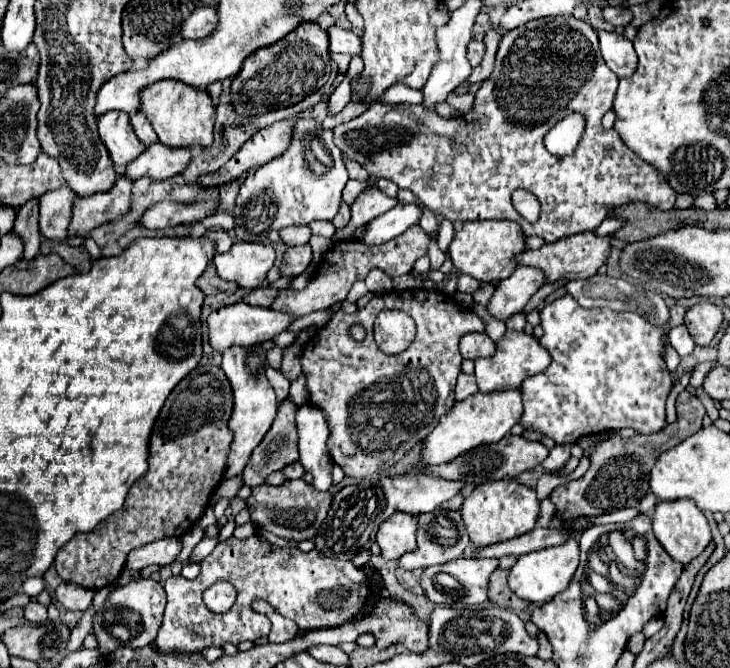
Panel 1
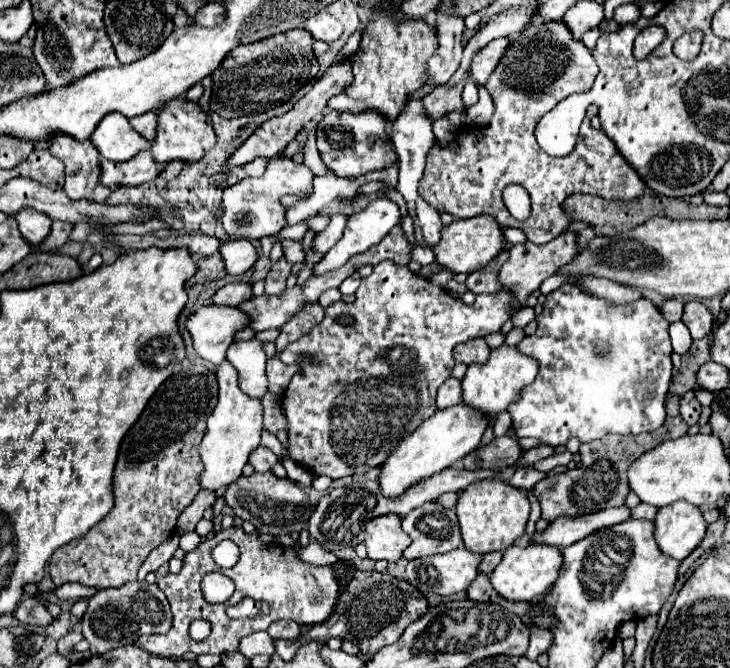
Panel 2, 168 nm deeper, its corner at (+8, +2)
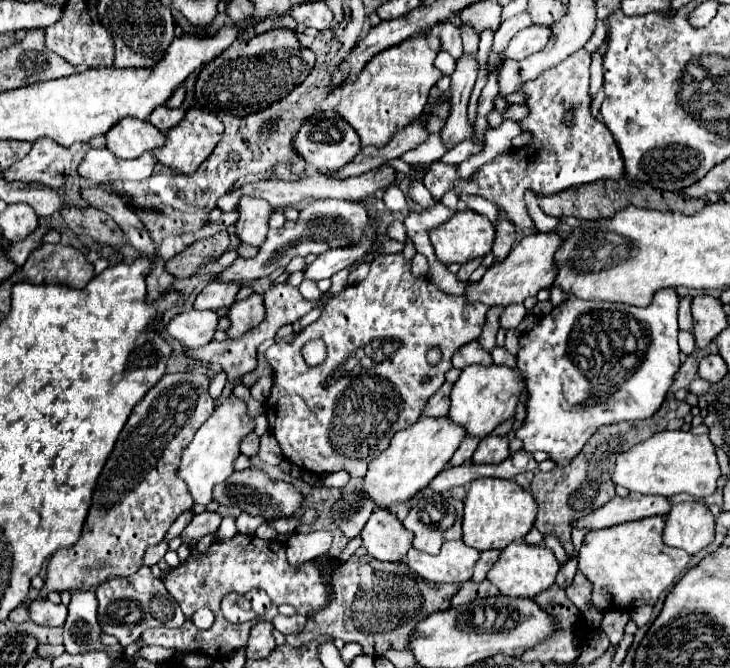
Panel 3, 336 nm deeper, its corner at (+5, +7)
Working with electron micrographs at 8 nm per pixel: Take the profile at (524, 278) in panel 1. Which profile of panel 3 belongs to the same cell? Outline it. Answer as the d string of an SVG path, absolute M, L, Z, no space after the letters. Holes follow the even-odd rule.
M403 252L377 256L371 264L369 276L333 296L323 308L319 320L303 328L291 342L275 342L265 352L275 372L265 410L271 432L285 458L317 476L337 470L347 470L351 476L363 476L369 462L387 448L391 438L421 418L427 400L445 382L445 372L451 368L453 352L479 338L487 312L489 308L479 310L479 304L467 304L465 296L445 294L425 276L415 276L411 272L411 260L407 260ZM313 338L321 338L327 346L327 360L315 368L307 366L301 358L303 344ZM431 348L441 350L441 360L437 364L427 360Z

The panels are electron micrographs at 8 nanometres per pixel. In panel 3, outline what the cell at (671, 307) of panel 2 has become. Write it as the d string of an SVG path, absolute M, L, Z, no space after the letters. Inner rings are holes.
M681 298L679 302L679 328L681 330L691 330L691 310L689 310L689 298Z

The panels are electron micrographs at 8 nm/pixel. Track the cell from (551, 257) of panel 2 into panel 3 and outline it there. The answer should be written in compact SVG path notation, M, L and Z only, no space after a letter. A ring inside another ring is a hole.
M535 232L521 238L503 262L491 266L479 282L467 284L465 294L467 300L469 302L479 300L487 306L499 306L499 304L507 306L507 304L521 304L525 298L537 296L541 288L549 288L555 280L555 252L559 250L559 244L563 244L563 238L557 232L549 234Z

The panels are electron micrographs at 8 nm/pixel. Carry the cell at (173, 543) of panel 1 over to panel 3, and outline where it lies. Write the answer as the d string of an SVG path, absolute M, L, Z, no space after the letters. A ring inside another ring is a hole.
M163 540L161 544L157 544L157 546L151 546L147 552L145 552L145 566L153 566L153 564L157 564L163 556L165 556L165 552L169 550L169 544Z

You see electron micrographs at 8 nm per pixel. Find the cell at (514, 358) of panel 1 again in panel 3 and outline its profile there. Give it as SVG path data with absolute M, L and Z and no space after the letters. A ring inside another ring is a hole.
M473 364L463 368L459 380L451 392L449 418L467 428L471 436L487 436L495 426L509 420L519 404L521 394L527 390L527 378L519 368L499 366L499 364Z

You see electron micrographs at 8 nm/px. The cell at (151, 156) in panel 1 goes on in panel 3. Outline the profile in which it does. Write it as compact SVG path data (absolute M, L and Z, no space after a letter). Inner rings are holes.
M107 148L89 150L79 166L79 174L89 184L107 184L109 180L147 180L155 168L155 156L145 152L133 160L115 158Z

